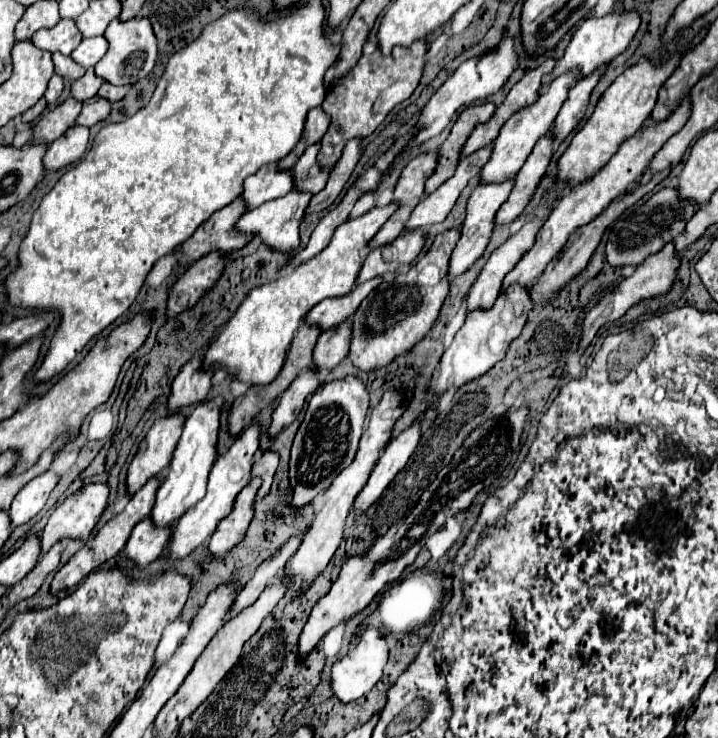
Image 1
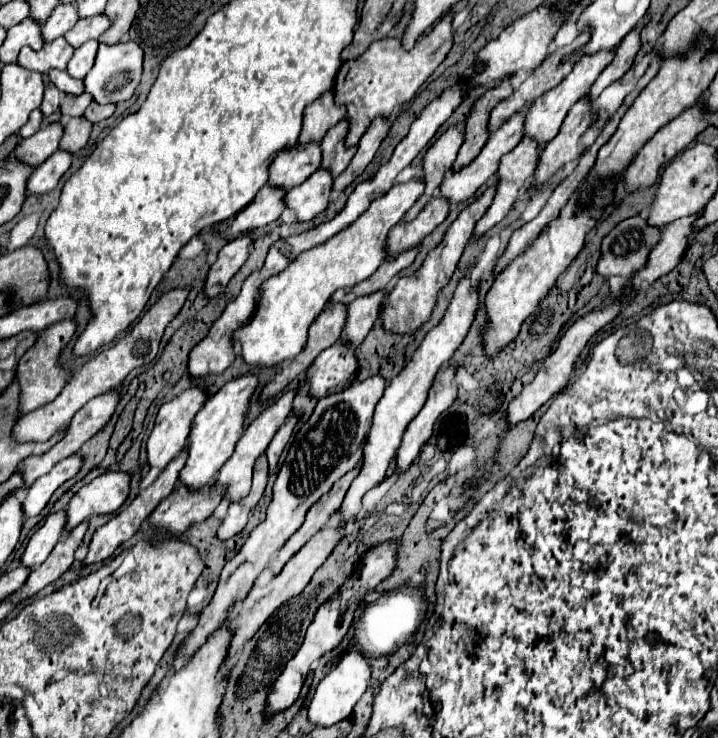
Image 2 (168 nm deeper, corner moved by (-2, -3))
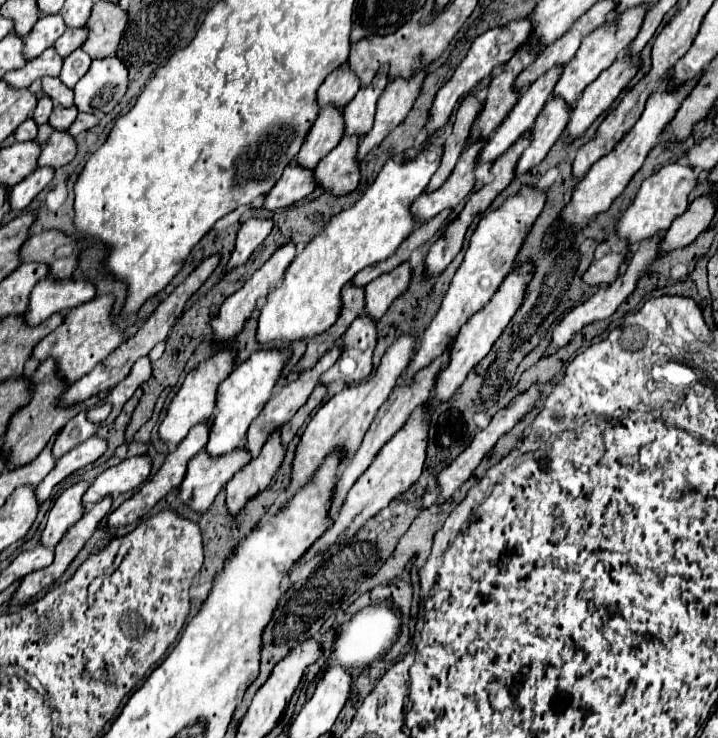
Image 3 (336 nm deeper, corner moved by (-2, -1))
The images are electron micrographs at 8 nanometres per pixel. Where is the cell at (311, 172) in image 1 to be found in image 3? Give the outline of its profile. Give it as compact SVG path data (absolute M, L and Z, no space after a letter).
M387 68L379 70L379 74L375 76L375 82L371 82L371 86L367 88L361 88L357 96L343 108L345 136L363 138L373 128L375 106L385 86L387 86Z

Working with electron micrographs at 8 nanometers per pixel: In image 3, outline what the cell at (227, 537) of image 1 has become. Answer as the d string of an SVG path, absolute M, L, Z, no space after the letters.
M275 430L275 434L271 434L271 438L261 448L261 454L247 466L243 466L243 470L239 470L239 474L235 474L235 478L225 486L227 490L225 504L231 516L239 516L243 506L269 486L271 478L275 476L283 462L283 456L285 448L281 446L279 430Z

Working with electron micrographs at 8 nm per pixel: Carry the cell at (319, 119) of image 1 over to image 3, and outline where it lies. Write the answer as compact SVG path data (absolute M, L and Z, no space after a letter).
M345 62L341 68L329 74L327 80L321 84L317 92L317 106L321 110L327 106L339 110L345 104L349 104L357 92L359 92L359 80L351 74L351 70L347 70L347 62Z

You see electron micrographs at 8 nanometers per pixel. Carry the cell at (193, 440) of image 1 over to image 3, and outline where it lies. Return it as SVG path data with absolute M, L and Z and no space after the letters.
M259 350L253 352L245 362L241 362L221 384L217 390L217 402L215 402L215 416L209 426L209 442L205 446L205 452L211 458L231 454L233 450L239 450L245 442L245 432L249 424L259 416L265 402L271 398L271 390L279 380L279 374L287 362L289 354L281 350Z

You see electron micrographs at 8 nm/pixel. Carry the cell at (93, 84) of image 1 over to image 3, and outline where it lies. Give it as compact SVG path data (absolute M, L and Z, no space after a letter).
M55 106L49 122L51 122L51 126L53 126L55 130L67 130L67 128L73 124L73 120L77 118L77 112L79 112L79 110L77 110L75 106L69 106L69 108L65 108L65 106Z

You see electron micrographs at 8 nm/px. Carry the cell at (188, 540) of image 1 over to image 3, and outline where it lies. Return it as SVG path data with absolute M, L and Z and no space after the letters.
M335 346L333 350L329 350L311 370L305 370L305 372L301 372L299 376L297 376L297 380L293 380L291 384L287 384L287 386L283 386L267 404L265 404L265 408L261 410L261 414L251 422L251 426L249 426L249 430L247 430L247 440L245 440L245 446L243 446L243 450L245 452L249 452L251 454L251 458L255 458L257 454L259 454L259 450L261 450L261 446L265 444L265 440L271 436L271 432L275 432L275 430L279 430L283 424L287 424L289 420L291 420L291 416L307 402L307 398L311 396L311 392L313 392L313 388L317 386L317 382L319 382L319 376L325 372L325 370L329 370L329 366L333 366L335 362L337 362L337 358L339 358L339 354L341 354L341 348L339 346Z

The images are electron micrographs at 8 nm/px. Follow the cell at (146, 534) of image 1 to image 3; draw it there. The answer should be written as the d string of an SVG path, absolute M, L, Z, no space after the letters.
M243 448L233 454L225 454L223 458L207 458L205 452L199 452L191 458L187 466L187 474L177 488L177 498L187 504L193 512L207 512L213 504L215 496L227 482L249 462Z

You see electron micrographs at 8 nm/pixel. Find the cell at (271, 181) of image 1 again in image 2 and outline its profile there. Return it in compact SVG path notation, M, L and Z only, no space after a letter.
M295 144L287 150L281 150L271 164L269 184L291 190L305 182L321 166L321 148L319 144Z

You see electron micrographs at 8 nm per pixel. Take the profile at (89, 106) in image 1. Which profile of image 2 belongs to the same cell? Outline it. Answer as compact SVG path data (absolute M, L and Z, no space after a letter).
M83 116L63 120L63 136L59 140L59 150L65 152L79 152L91 134L91 122L87 122Z

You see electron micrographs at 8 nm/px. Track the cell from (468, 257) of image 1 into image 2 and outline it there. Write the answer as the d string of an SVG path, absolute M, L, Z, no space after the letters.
M523 138L507 156L501 158L501 166L497 170L497 194L493 198L491 208L485 212L485 216L475 226L475 238L479 238L483 232L493 228L497 222L505 218L505 214L511 210L513 202L519 196L519 190L525 188L535 174L537 160L543 146L539 146L531 138Z

